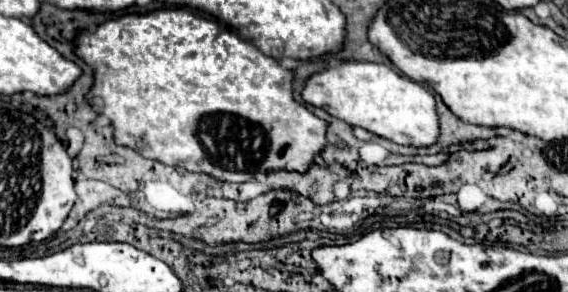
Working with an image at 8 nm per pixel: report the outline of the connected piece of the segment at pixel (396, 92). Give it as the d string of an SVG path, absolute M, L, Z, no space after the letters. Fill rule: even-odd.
M343 61L325 71L317 71L305 81L301 97L305 103L321 107L349 125L363 127L399 145L429 147L439 135L435 99L429 89L383 63Z

